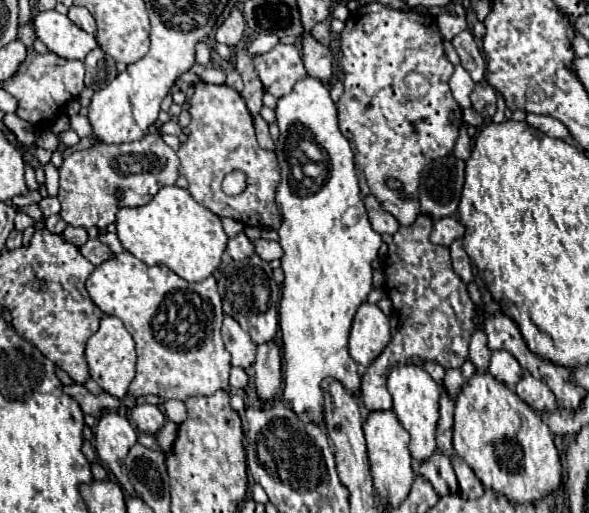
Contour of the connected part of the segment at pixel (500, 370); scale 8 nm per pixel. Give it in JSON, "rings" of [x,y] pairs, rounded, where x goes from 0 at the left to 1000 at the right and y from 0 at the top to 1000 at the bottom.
{"rings":[[[839,684],[835,700],[832,700],[829,723],[842,739],[849,739],[852,747],[859,747],[866,758],[873,758],[876,747],[886,739],[886,731],[893,731],[893,723],[886,719],[886,712],[862,684]]]}

